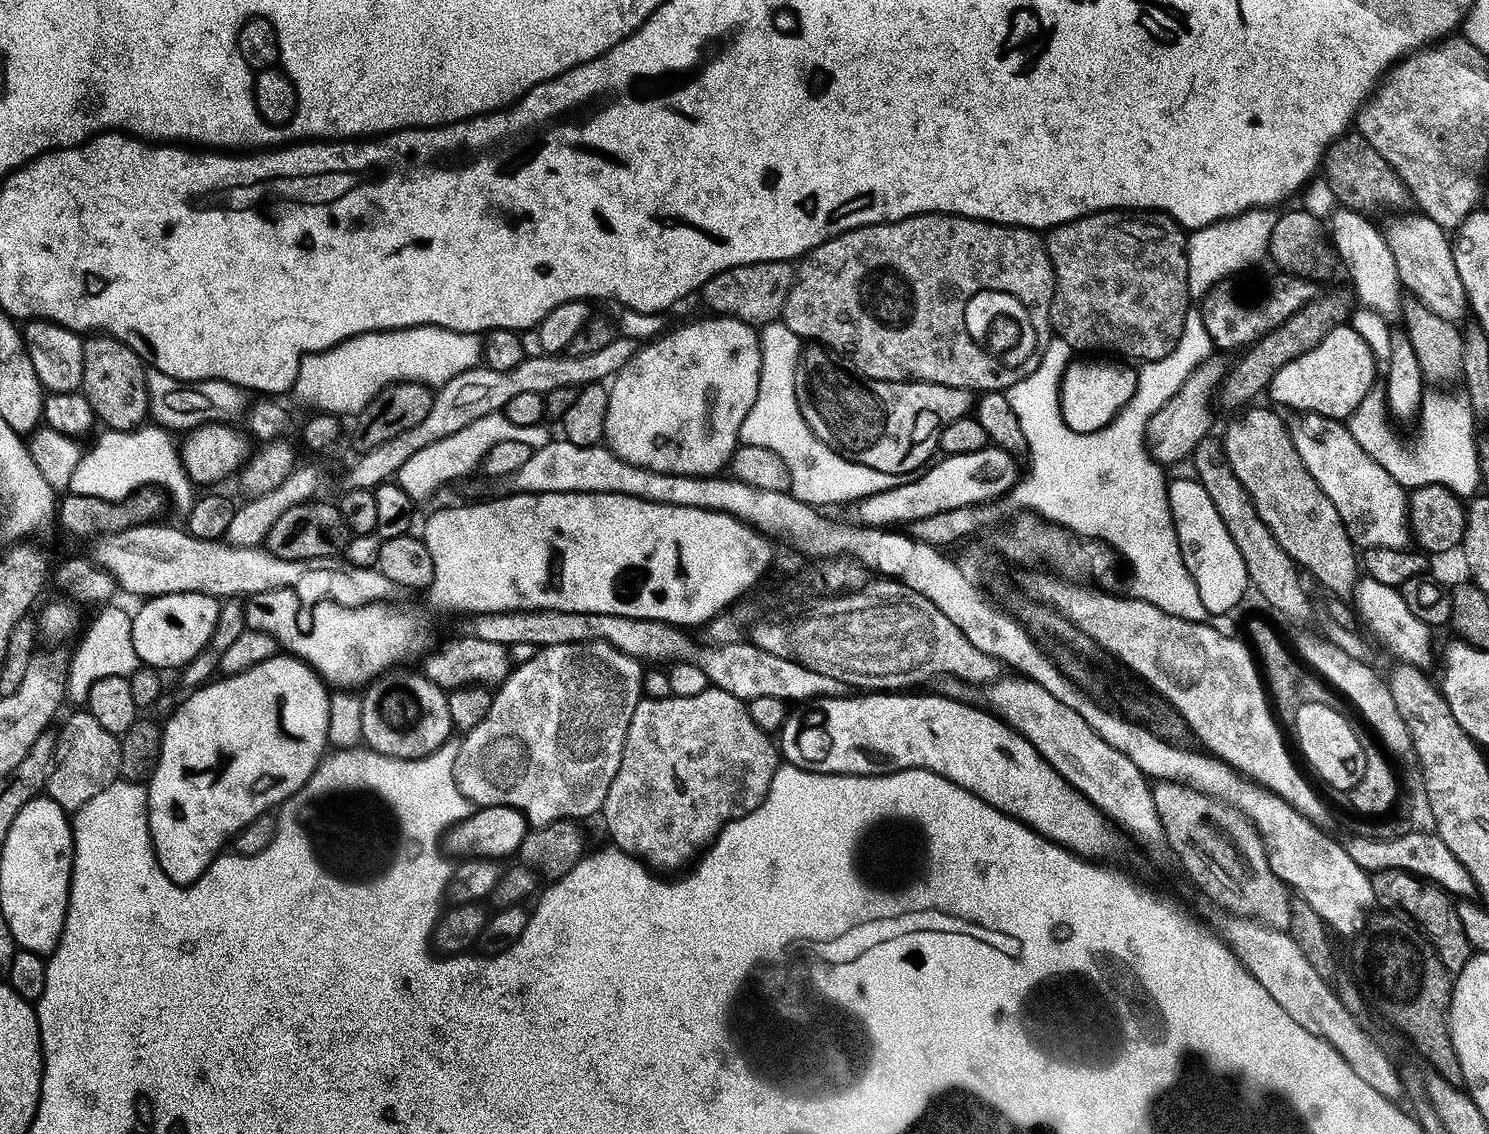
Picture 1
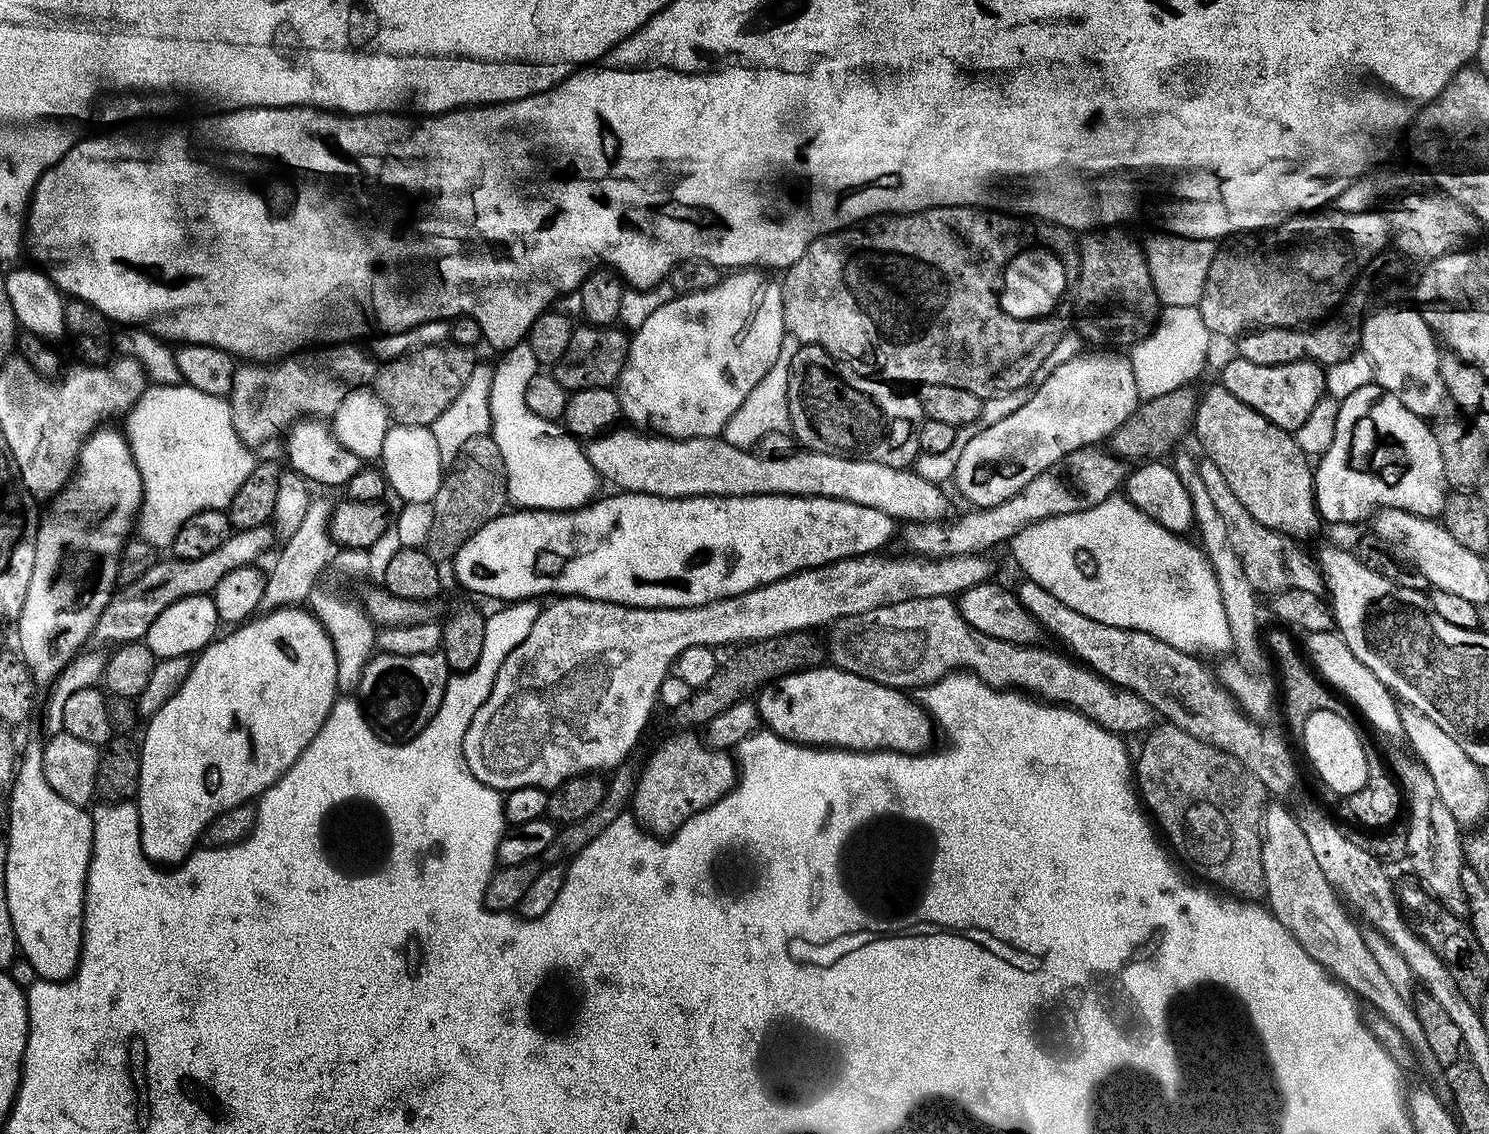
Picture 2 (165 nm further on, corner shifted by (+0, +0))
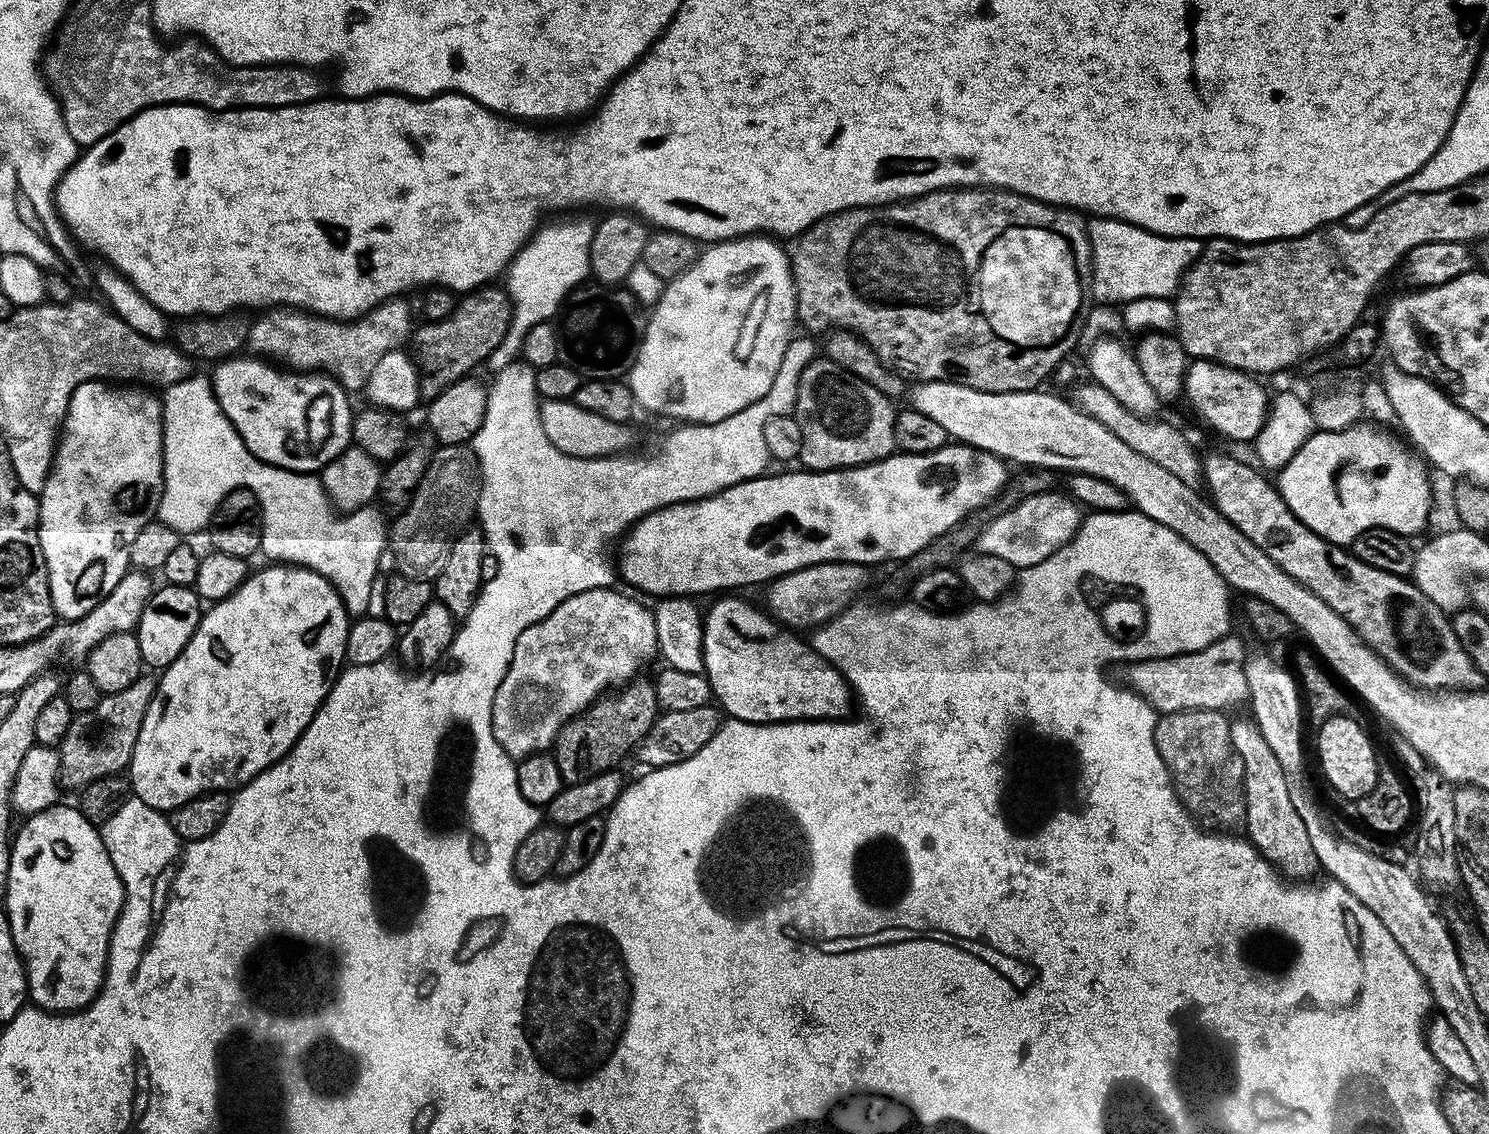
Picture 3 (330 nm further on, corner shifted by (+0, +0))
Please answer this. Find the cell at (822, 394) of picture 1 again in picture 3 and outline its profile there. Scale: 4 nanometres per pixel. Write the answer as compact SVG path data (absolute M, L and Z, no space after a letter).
M817 358L812 360L802 376L798 378L798 398L794 415L798 426L802 428L802 450L799 463L805 469L814 472L830 472L838 468L860 468L864 464L872 464L876 460L884 460L893 455L894 418L897 409L892 408L893 401L882 395L874 386L862 382L862 378L850 376L840 371L833 360Z

